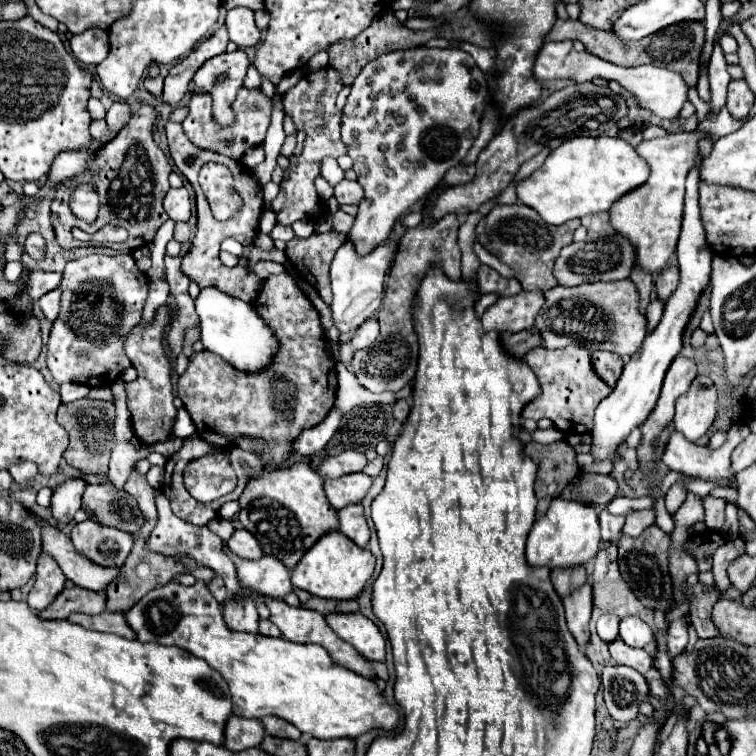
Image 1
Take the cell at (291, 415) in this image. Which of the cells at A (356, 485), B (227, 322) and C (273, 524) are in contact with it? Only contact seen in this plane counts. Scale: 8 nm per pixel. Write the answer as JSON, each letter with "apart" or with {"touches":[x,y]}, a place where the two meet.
{"A":"apart","B":{"touches":[243,369]},"C":{"touches":[273,465]}}

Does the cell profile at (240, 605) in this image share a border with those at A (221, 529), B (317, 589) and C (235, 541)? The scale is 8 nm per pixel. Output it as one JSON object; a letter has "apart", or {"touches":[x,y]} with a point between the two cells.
{"A":"apart","B":"apart","C":"apart"}

